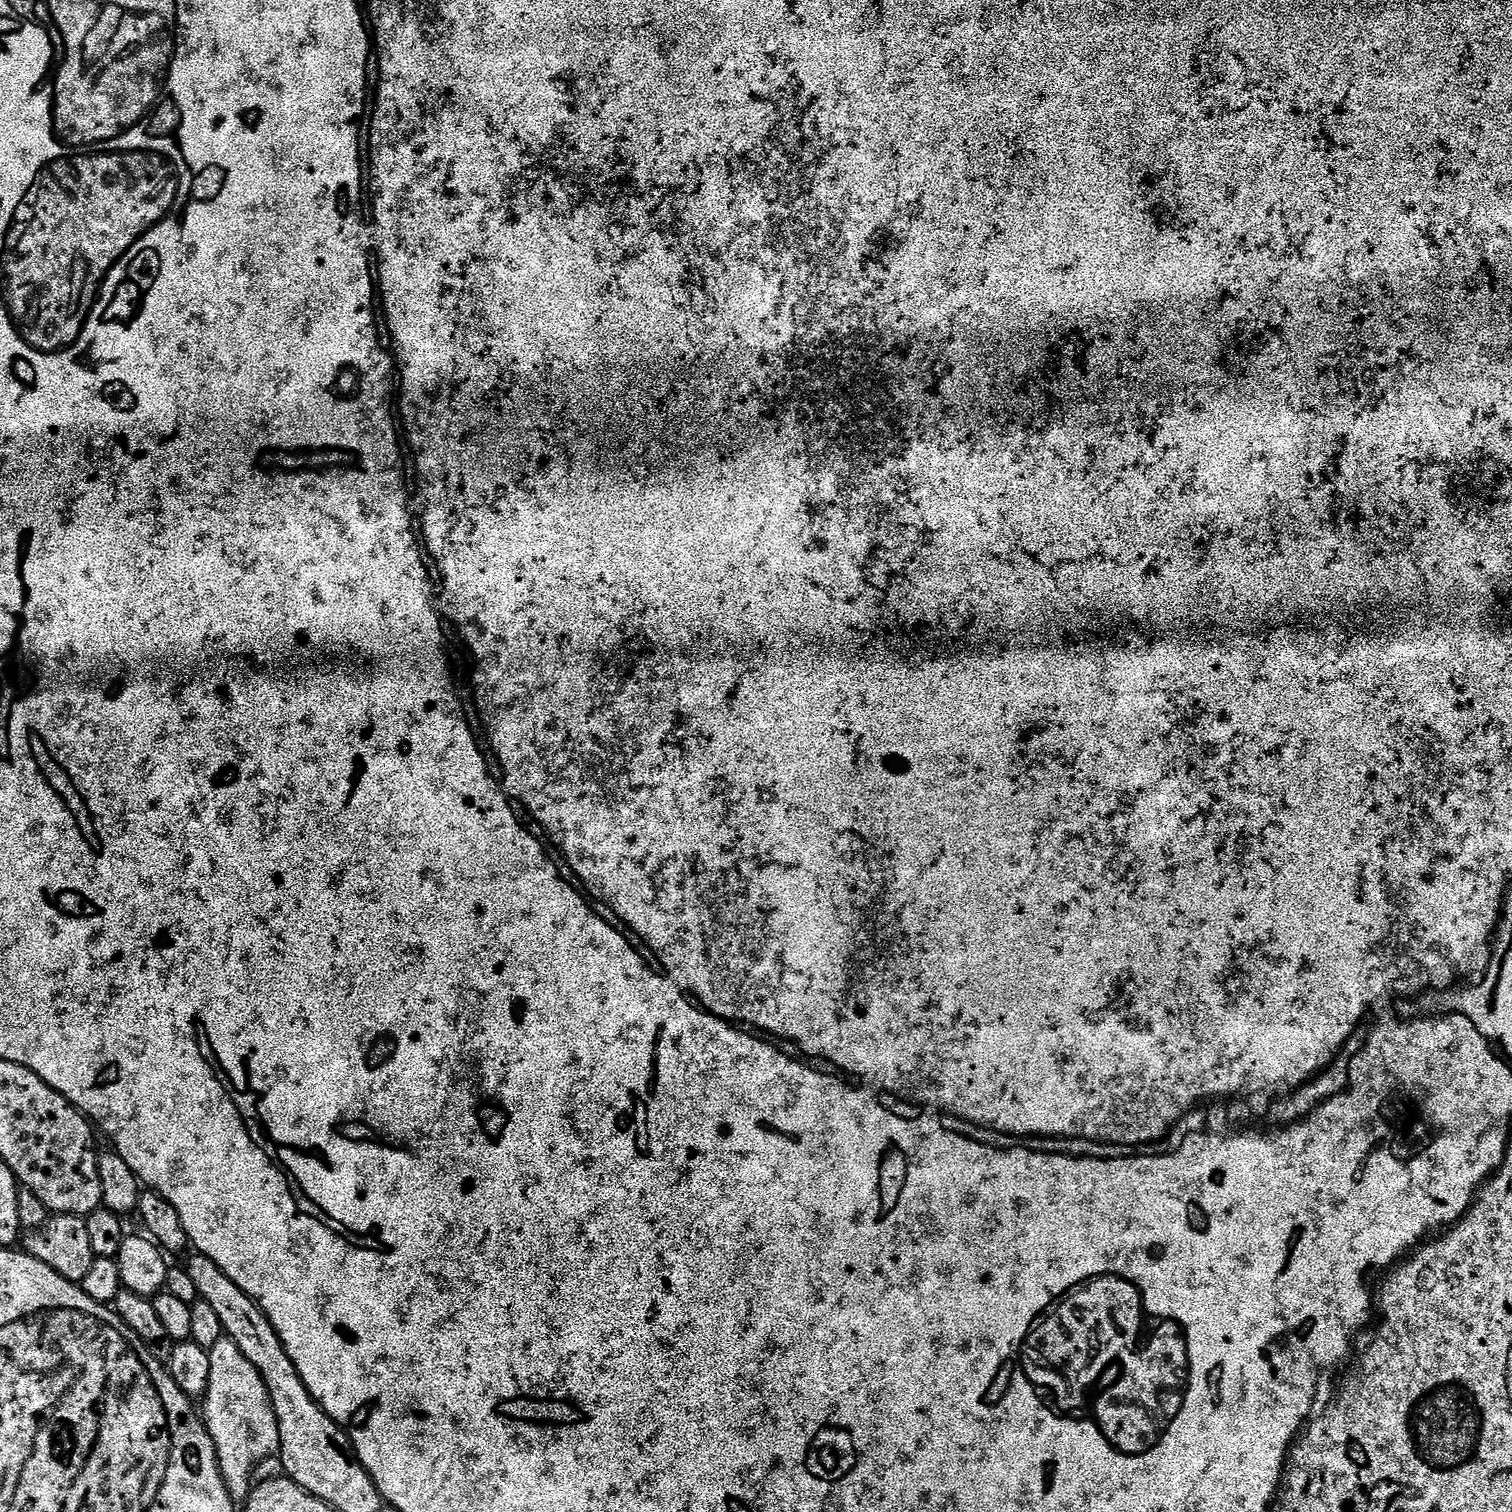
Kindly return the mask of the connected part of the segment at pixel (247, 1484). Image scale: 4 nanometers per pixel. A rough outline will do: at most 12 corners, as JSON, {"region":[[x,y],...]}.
{"region":[[232,1340],[208,1353],[204,1425],[230,1498],[280,1451],[262,1374]]}

